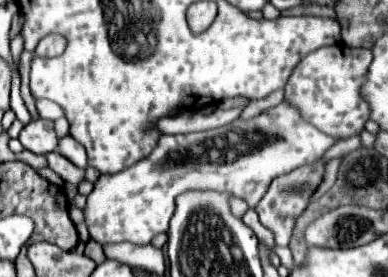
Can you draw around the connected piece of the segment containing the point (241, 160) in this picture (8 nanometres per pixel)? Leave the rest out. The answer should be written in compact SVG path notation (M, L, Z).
M286 102L278 104L276 108L272 108L270 112L264 112L258 118L234 120L228 126L220 126L220 128L204 130L204 132L178 134L170 138L162 136L158 146L152 150L152 154L140 160L138 164L116 174L106 174L106 176L102 174L98 178L84 208L90 238L96 240L98 244L116 244L116 242L148 244L156 234L168 230L168 222L176 210L176 196L188 190L228 192L248 202L248 208L256 208L256 204L262 200L270 182L276 176L288 174L300 166L320 160L334 142L336 140L332 136L326 136L324 132L318 132L318 128L314 128L312 124L306 124L298 116L298 112L294 112L290 104Z

